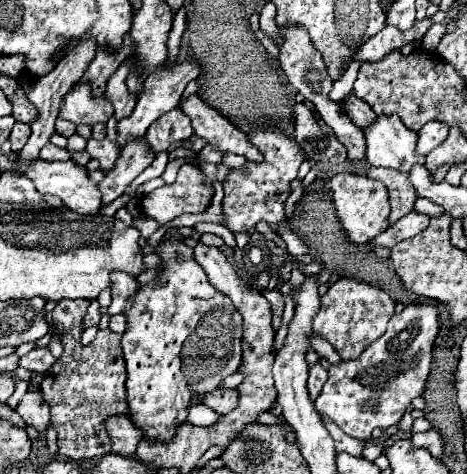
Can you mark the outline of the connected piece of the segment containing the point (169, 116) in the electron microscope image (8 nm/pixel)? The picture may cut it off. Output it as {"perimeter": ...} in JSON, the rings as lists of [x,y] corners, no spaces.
{"perimeter":[[[175,107],[149,125],[145,133],[145,143],[151,147],[153,153],[159,153],[165,151],[173,141],[189,139],[191,135],[193,129],[189,117],[179,107]]]}

